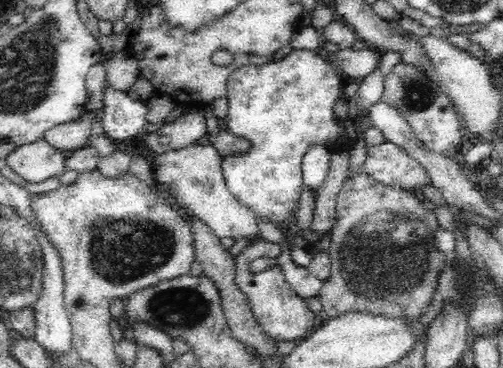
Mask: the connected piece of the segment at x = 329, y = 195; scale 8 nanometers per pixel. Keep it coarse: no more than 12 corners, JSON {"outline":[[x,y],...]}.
{"outline":[[334,151],[316,195],[312,231],[330,233],[336,197],[348,179],[348,151]]}

